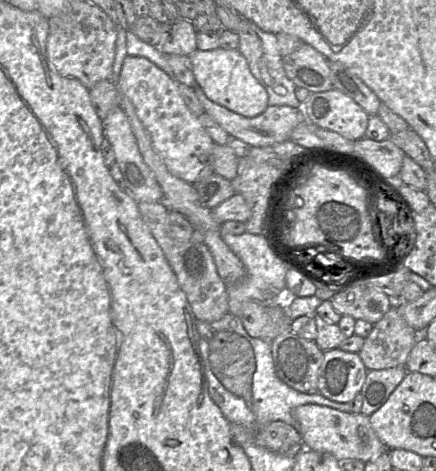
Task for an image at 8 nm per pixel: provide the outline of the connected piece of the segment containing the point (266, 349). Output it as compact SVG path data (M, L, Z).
M228 312L213 322L198 321L196 330L209 396L230 424L282 421L298 431L293 410L305 404L317 404L352 413L350 402L332 401L319 392L302 393L281 381L275 372L270 341L250 336L238 316Z

